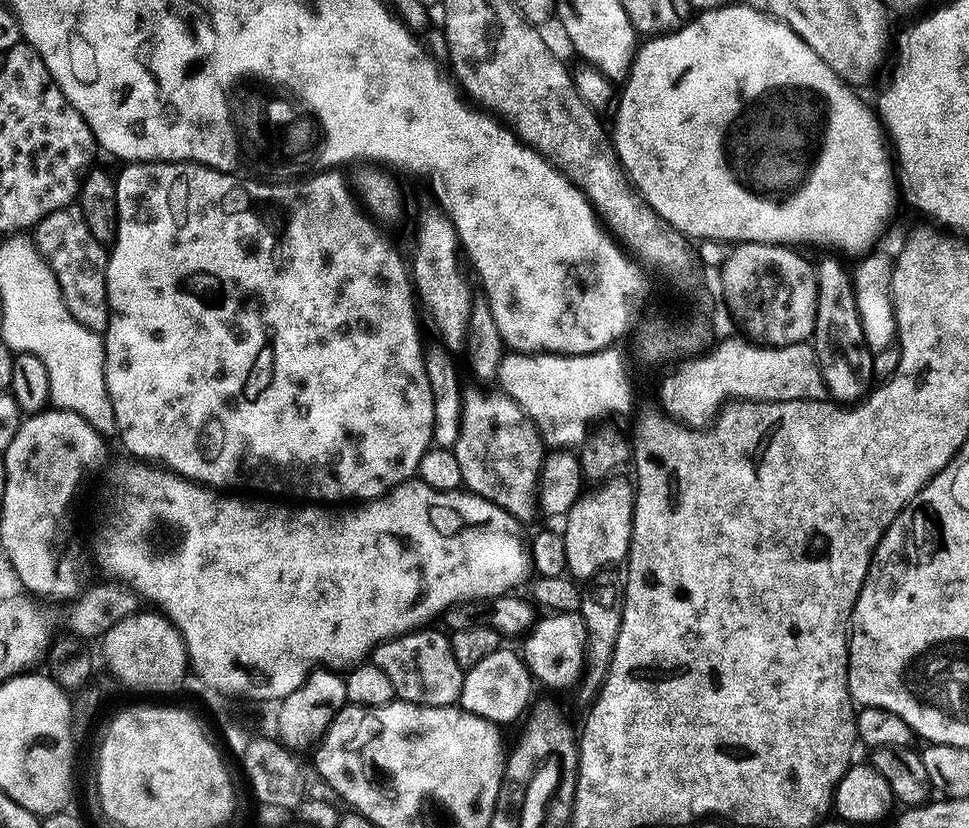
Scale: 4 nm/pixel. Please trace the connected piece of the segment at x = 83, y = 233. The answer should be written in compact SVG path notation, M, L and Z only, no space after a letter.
M73 202L54 210L46 218L35 225L34 243L52 267L58 286L62 290L62 298L66 302L66 310L82 322L92 332L101 334L108 330L108 291L106 290L106 270L108 269L108 252L105 245L90 234L90 226L86 226L86 218L82 214L79 203Z

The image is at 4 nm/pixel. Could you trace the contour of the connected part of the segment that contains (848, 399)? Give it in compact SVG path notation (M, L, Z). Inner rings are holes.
M825 255L821 264L815 265L818 302L816 303L816 321L810 337L810 345L816 352L828 395L833 401L844 406L852 406L865 395L864 380L871 381L873 351L864 343L862 322L858 314L856 295L852 290L849 269L844 269L837 257Z

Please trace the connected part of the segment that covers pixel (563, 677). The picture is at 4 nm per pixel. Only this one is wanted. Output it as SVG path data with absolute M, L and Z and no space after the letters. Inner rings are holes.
M557 611L548 617L537 619L534 627L523 641L522 659L528 665L529 672L537 681L549 684L552 688L568 688L576 684L586 672L588 655L588 631L584 619L577 612Z

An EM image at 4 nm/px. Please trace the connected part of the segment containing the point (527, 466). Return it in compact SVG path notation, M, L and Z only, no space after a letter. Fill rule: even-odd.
M487 387L463 389L460 398L460 429L454 445L458 466L462 470L462 484L476 496L494 502L515 520L527 522L538 516L538 485L540 467L546 455L546 440L534 421L522 411L506 393L487 392Z

